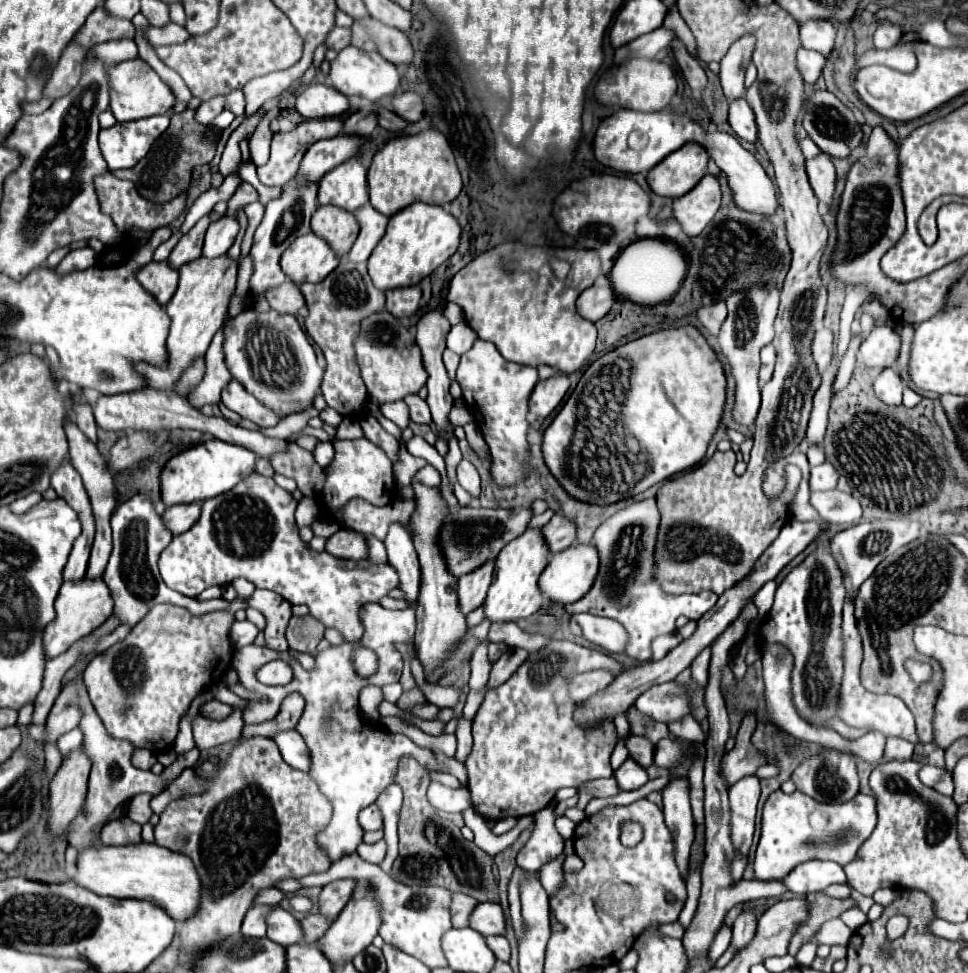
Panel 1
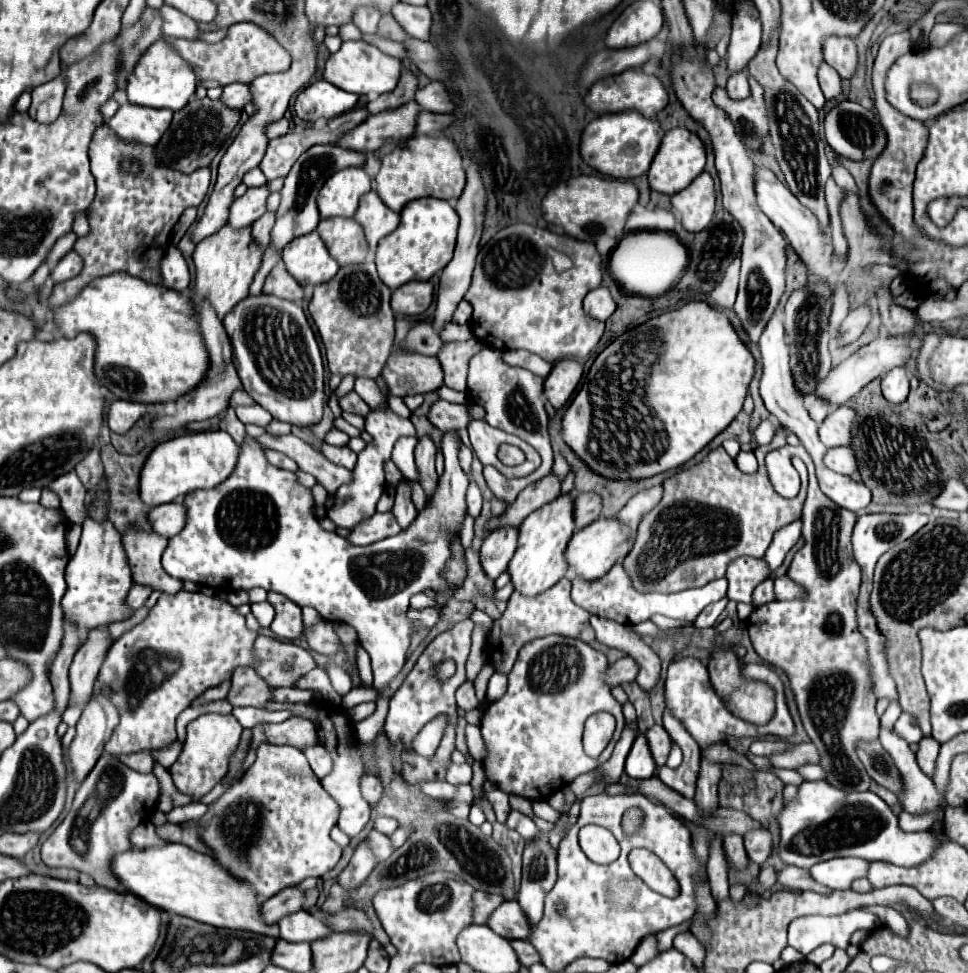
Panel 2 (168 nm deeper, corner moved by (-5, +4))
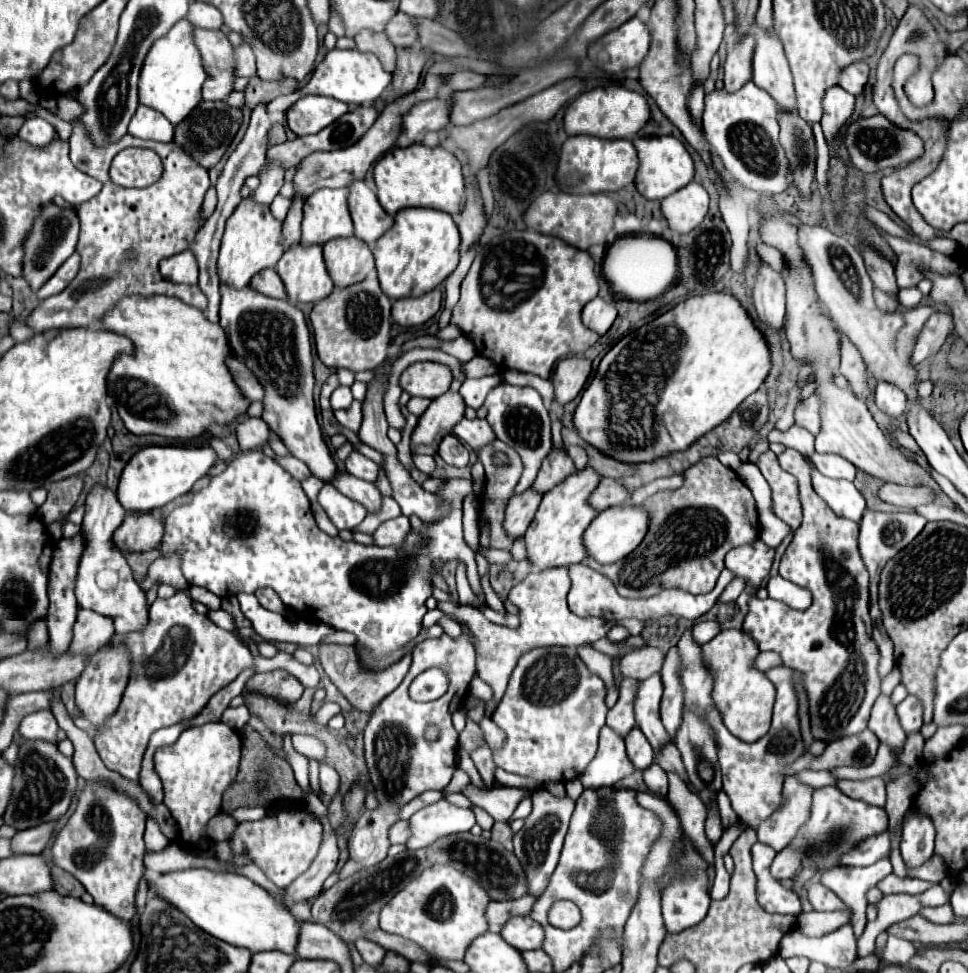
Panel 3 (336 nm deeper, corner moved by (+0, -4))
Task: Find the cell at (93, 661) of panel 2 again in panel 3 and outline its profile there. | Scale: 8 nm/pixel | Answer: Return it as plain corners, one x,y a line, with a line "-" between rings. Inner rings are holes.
80,610
78,622
74,624
74,642
70,644
70,654
94,656
98,650
106,648
114,636
114,626
110,618
94,614
92,610

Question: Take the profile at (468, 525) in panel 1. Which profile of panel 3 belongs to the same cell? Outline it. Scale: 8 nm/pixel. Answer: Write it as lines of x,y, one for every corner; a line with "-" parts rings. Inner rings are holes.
552,450
552,454
548,454
546,462
542,462
542,468
538,472
538,478
532,486
532,490
538,494
546,494
556,484
564,482
572,472
574,472
574,464
568,458
568,454

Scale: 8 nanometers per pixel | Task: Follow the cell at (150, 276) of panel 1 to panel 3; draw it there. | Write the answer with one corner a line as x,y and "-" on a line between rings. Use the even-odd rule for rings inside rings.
184,250
162,260
160,274
164,280
170,280
174,284
198,284
198,262
194,262
194,256

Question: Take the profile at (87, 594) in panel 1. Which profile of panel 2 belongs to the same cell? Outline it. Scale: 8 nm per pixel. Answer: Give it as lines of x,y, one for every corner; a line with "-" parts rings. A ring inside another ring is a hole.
87,518
83,524
83,534
75,556
71,556
65,570
67,590
61,600
63,612
81,630
91,630
95,626
105,626
111,622
123,622
133,616
133,610
125,604
125,598
133,586
131,570
127,566
127,554
123,550
121,534
115,530
111,520
95,522

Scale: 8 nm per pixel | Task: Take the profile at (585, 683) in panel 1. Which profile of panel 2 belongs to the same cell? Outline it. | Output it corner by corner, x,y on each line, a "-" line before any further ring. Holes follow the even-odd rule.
625,656
625,658
617,660
611,668
607,668
605,680
609,686
617,686
621,682
633,682
637,672
639,672
639,664
631,656

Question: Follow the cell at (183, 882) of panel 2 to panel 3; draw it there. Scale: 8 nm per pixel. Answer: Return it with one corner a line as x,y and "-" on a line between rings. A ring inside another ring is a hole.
186,868
176,872
160,874
154,880
148,880
148,890
170,902
176,910
182,910
200,930
210,936
224,940
234,946
244,946
250,952
280,950
294,954
298,940
298,922
280,900
272,898
262,886
254,884
246,876
230,872
212,872
206,868

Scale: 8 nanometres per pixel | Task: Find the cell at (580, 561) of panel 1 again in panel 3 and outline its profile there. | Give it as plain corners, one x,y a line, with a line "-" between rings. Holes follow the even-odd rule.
622,506
622,508
604,510
590,522
590,526
586,528
586,532
582,536
586,556
596,560
598,564
610,564
610,562
618,562
618,560
626,558
642,542
642,538
646,534
646,522
648,522
646,510
642,510
642,508

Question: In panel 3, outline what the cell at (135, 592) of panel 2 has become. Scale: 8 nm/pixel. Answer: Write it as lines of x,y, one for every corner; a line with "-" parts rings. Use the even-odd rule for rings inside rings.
156,558
150,568
148,574
144,578
144,582
140,584
142,592
148,592
152,586
162,586
162,584
170,584
174,586
178,592
180,590
188,590
188,582
186,578
182,578
182,572
178,570
178,562
174,562
174,558
168,558
166,562
162,562
162,558

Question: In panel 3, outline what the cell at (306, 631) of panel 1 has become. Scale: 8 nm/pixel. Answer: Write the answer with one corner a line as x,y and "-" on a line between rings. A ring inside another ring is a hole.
320,644
318,660
320,660
324,672
330,676
330,680
336,684
336,688
350,700
350,704
358,710
366,710
370,713
374,710
374,706
378,706
404,680
408,668
410,668
410,656
404,656
398,664
390,666
388,670
382,670
382,672
362,670
358,664
354,646
344,646
344,644

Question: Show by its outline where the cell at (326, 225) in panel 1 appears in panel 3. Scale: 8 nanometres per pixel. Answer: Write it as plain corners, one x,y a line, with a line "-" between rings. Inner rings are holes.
356,236
334,238
324,244
324,262
336,286
350,286
366,278
374,268
374,258
366,242

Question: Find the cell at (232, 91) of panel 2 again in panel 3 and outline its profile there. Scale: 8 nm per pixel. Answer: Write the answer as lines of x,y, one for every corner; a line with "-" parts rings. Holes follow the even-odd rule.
258,76
252,78
244,88
244,106
254,110
258,104
268,104
280,94
290,94
296,90
296,82
262,82

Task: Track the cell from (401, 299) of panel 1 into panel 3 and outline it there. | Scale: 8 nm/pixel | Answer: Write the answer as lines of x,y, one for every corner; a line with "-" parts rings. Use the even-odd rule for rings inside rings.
434,288
418,298
400,298
392,304
392,318
400,326
418,326
430,320
442,306
442,290

